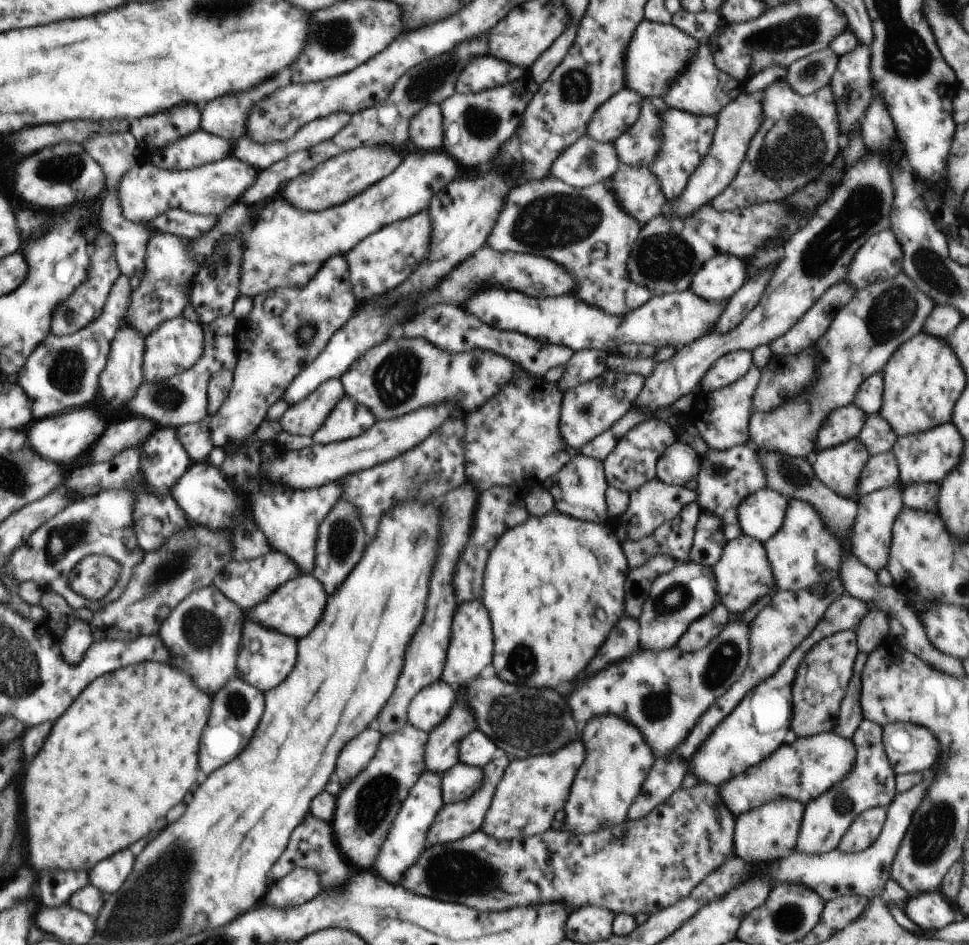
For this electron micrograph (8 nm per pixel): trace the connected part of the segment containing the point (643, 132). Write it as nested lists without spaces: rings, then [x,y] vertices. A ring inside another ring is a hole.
[[[644,97],[640,116],[633,126],[622,136],[618,136],[614,144],[614,152],[618,154],[618,162],[627,166],[648,167],[658,156],[660,124],[662,112],[669,108],[660,97]]]

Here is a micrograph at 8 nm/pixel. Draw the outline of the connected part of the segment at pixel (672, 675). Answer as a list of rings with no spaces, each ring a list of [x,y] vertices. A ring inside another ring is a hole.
[[[734,615],[722,632],[697,652],[684,653],[677,647],[658,652],[642,649],[630,662],[626,658],[624,664],[612,664],[580,684],[570,696],[576,724],[578,728],[584,728],[594,716],[620,716],[640,728],[656,759],[666,757],[682,744],[706,710],[742,677],[749,660],[749,640],[749,624]],[[642,700],[646,702],[646,716],[642,714]]]

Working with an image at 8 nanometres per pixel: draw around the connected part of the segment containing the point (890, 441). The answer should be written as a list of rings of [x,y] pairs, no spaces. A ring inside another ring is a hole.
[[[878,413],[866,418],[857,438],[868,450],[869,455],[878,455],[892,451],[897,435],[892,426]]]

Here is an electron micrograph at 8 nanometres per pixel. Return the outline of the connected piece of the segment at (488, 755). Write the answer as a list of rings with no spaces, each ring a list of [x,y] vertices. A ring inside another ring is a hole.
[[[479,729],[468,732],[458,746],[458,760],[472,767],[482,769],[494,758],[496,752],[494,742]]]

